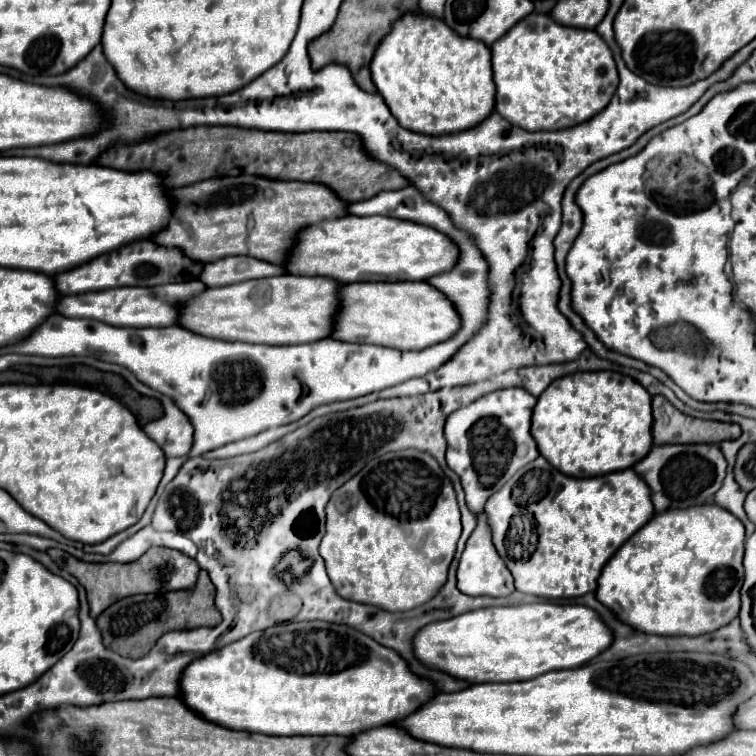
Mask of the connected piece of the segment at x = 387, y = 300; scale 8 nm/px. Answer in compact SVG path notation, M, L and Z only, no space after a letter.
M428 281L348 283L340 291L340 301L332 337L350 343L372 343L392 349L426 349L448 341L462 327L454 303Z

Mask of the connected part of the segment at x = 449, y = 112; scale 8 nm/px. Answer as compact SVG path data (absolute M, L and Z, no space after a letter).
M416 13L404 15L404 19L398 19L392 25L392 31L382 39L382 43L374 51L370 71L374 87L378 89L392 115L404 129L412 129L426 135L444 135L464 131L472 125L482 123L484 117L488 117L494 109L496 89L492 81L490 61L492 51L488 45L480 43L478 39L464 39L462 35L456 35L456 31L452 31L440 17Z

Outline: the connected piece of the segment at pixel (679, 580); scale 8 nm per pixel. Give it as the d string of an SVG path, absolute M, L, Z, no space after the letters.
M716 505L686 507L656 513L616 555L604 565L596 597L624 623L654 635L704 635L730 623L740 611L740 589L744 581L744 525Z

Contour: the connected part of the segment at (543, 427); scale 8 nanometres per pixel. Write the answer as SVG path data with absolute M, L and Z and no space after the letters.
M616 371L574 373L556 379L538 397L532 437L542 457L570 477L596 477L630 469L652 447L652 407L648 391Z

